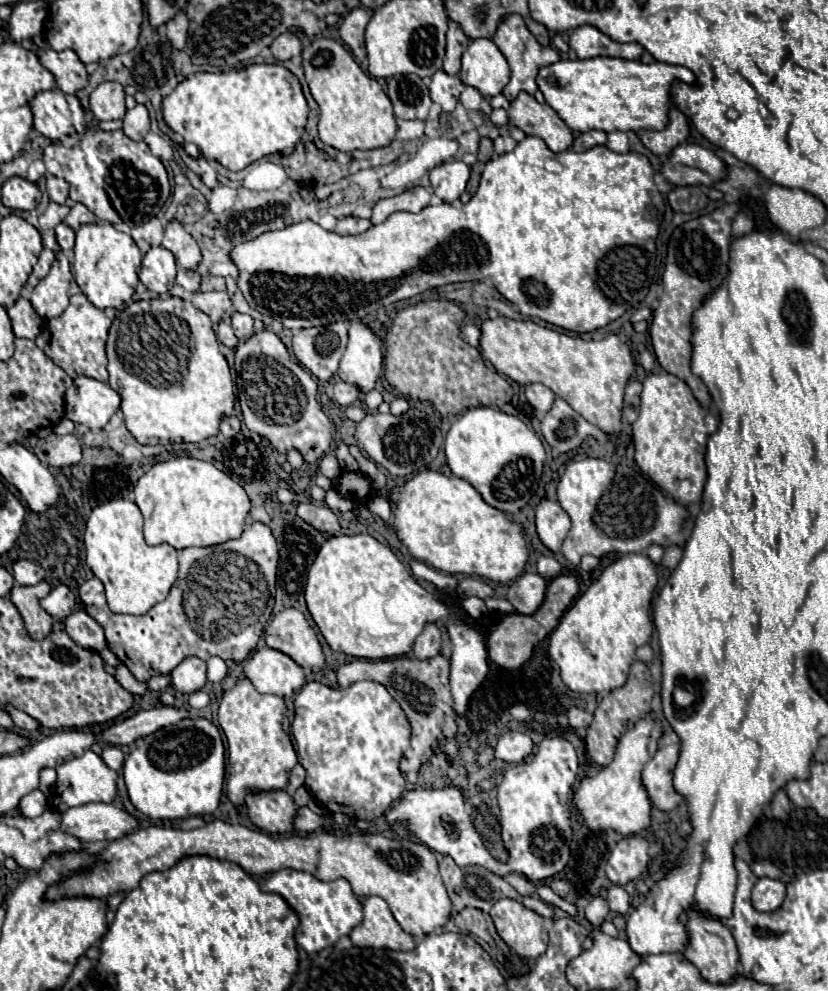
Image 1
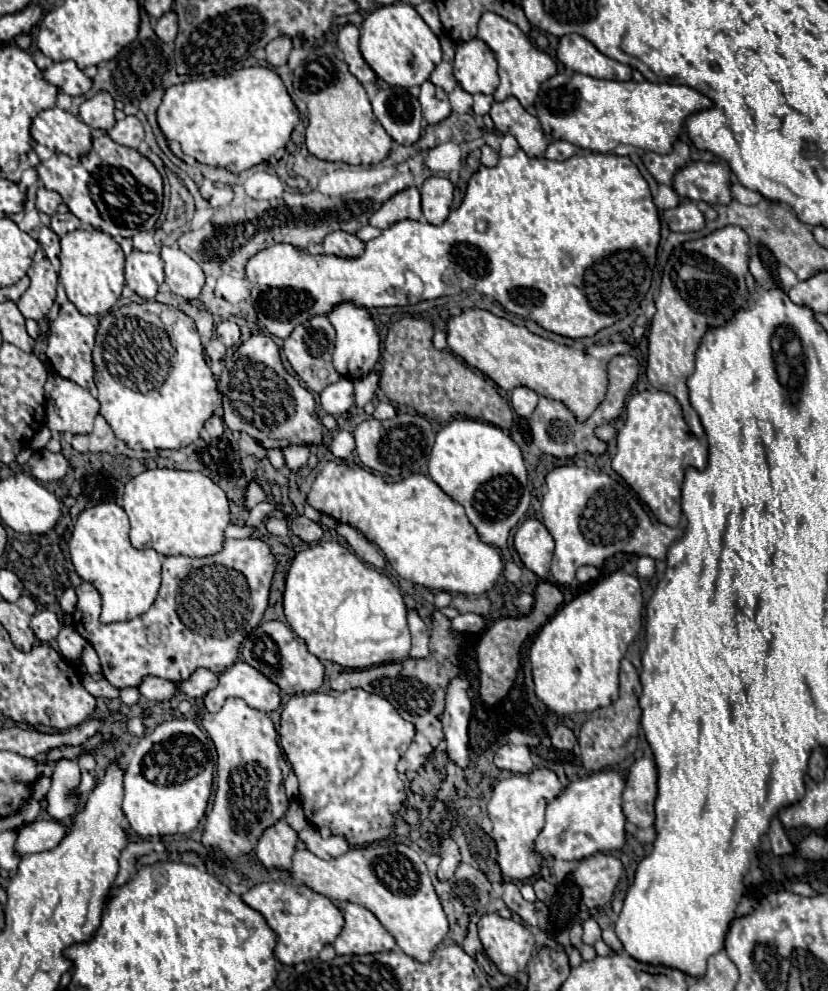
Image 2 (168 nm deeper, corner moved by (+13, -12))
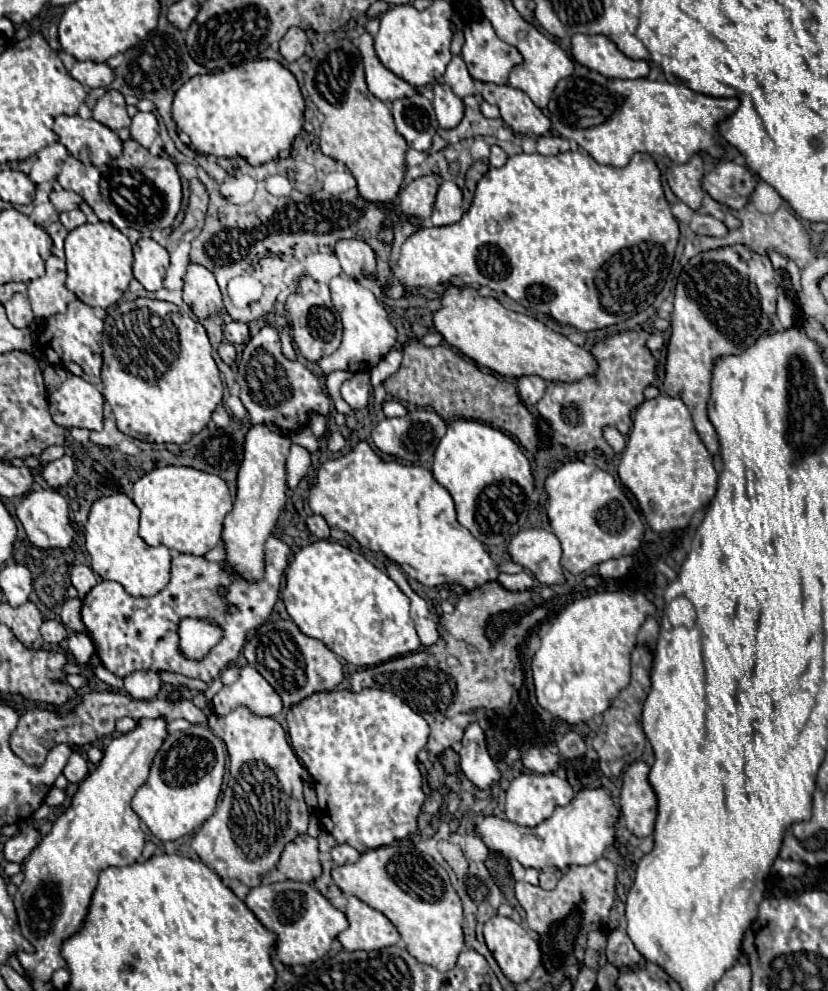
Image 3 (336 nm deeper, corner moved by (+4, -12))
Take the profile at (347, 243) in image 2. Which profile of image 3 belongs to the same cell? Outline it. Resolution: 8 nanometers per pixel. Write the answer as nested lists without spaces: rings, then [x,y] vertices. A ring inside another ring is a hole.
[[[340,240],[336,244],[336,256],[346,276],[354,280],[376,276],[376,258],[372,248],[362,240]]]

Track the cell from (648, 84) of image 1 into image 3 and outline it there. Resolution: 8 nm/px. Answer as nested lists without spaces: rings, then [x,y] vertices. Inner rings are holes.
[[[582,68],[558,82],[548,110],[552,126],[564,138],[576,142],[596,162],[622,168],[636,152],[668,156],[676,164],[684,164],[700,152],[722,158],[724,148],[718,144],[718,124],[732,116],[738,106],[738,98],[698,94],[684,84],[648,78],[616,80]]]

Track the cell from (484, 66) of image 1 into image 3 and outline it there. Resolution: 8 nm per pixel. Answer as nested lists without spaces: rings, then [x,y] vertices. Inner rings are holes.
[[[486,18],[468,22],[464,34],[466,42],[462,46],[462,58],[472,78],[492,84],[508,84],[510,70],[522,62],[520,52],[502,42]]]

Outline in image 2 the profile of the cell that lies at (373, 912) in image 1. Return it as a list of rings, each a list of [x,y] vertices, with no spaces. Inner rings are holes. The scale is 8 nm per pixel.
[[[347,904],[343,910],[345,928],[333,942],[339,956],[349,954],[377,954],[397,948],[395,938],[381,926],[373,912],[359,904]]]

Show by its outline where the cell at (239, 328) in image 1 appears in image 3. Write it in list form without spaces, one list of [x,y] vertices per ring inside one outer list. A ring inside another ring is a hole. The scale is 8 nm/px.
[[[232,321],[224,326],[226,338],[232,344],[246,343],[250,340],[248,326],[239,321]]]

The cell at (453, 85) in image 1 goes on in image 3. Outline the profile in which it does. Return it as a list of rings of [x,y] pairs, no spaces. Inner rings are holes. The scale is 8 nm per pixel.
[[[442,82],[434,84],[434,102],[432,104],[438,116],[438,124],[444,130],[454,128],[464,116],[464,102],[452,92],[448,84],[442,84]]]

